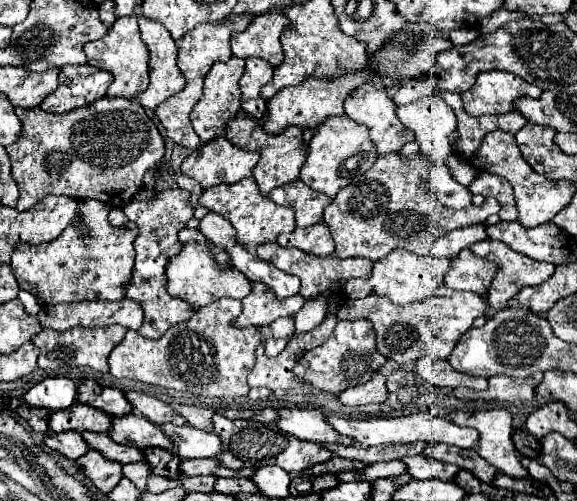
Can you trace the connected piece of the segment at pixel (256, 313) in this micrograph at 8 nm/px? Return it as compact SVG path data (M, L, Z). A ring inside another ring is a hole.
M250 282L250 288L250 294L242 300L242 314L234 320L236 328L268 326L280 316L294 316L306 302L300 294L280 300L274 290L262 282Z

